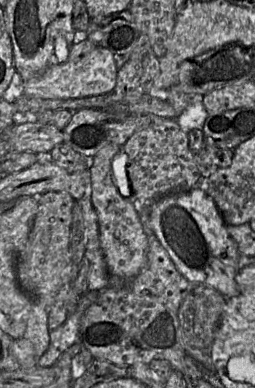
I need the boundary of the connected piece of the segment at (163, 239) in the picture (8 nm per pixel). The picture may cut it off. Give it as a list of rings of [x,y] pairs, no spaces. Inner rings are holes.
[[[200,184],[191,190],[164,196],[144,210],[147,211],[148,226],[187,280],[212,287],[226,298],[237,295],[238,248],[205,187]]]

